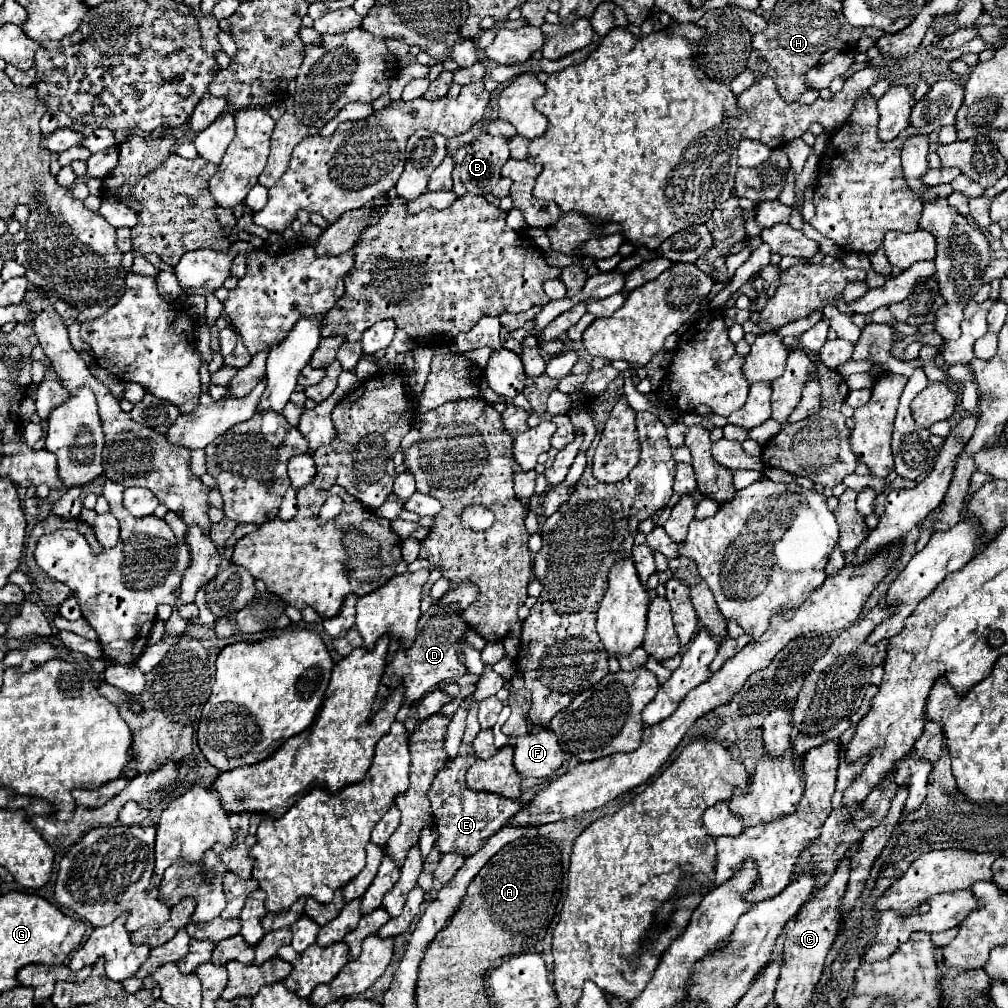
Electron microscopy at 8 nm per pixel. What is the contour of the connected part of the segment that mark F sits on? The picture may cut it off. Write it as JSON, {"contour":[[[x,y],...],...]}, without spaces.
{"contour":[[[534,731],[516,739],[514,767],[524,777],[548,777],[564,763],[552,731]]]}

